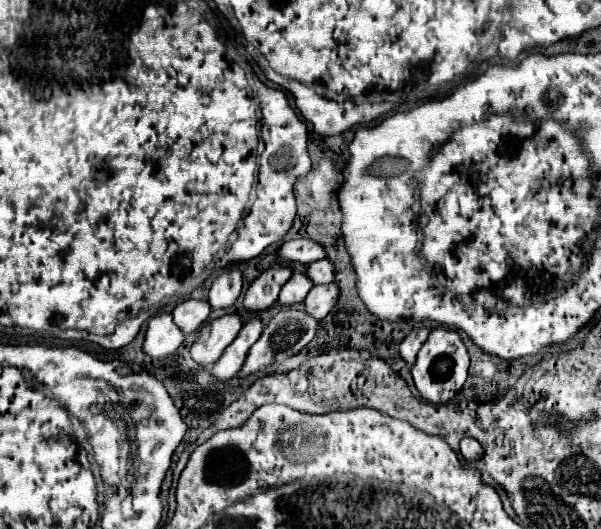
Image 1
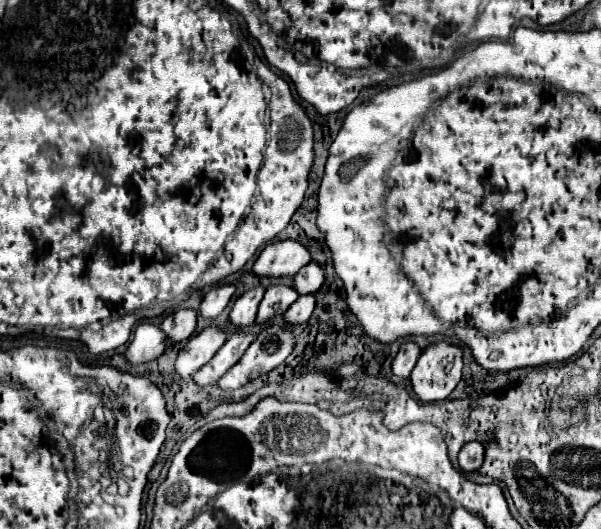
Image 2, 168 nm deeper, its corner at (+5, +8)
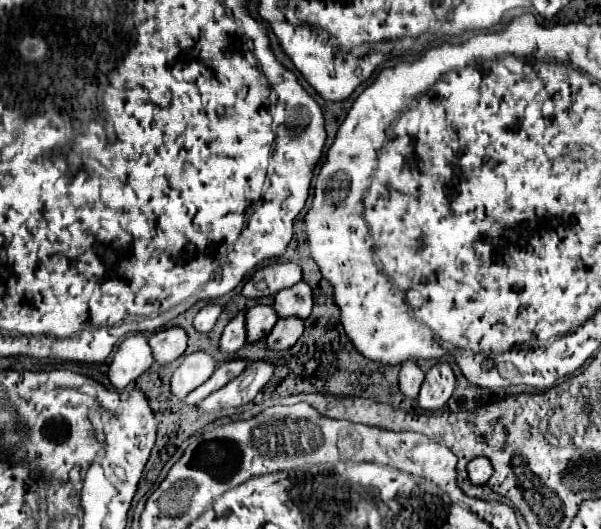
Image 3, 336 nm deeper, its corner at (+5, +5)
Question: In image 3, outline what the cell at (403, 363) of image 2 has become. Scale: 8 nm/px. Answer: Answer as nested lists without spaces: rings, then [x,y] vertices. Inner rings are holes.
[[[406,361],[400,369],[400,391],[408,399],[416,399],[422,383],[424,383],[424,371],[414,361]]]

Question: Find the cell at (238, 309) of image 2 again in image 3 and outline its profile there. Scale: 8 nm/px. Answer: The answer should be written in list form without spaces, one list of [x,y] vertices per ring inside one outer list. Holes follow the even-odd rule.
[[[240,313],[238,317],[234,317],[234,319],[226,325],[226,329],[224,329],[224,333],[222,333],[220,341],[218,341],[218,347],[220,347],[220,351],[236,353],[236,351],[244,345],[244,341],[246,341],[244,313]]]

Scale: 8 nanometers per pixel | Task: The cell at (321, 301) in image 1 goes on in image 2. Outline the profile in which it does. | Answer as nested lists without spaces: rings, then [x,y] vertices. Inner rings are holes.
[[[312,294],[300,296],[300,298],[286,310],[286,318],[292,320],[292,322],[296,322],[296,324],[306,322],[306,320],[312,316],[314,308],[316,308],[316,298],[314,298]]]

